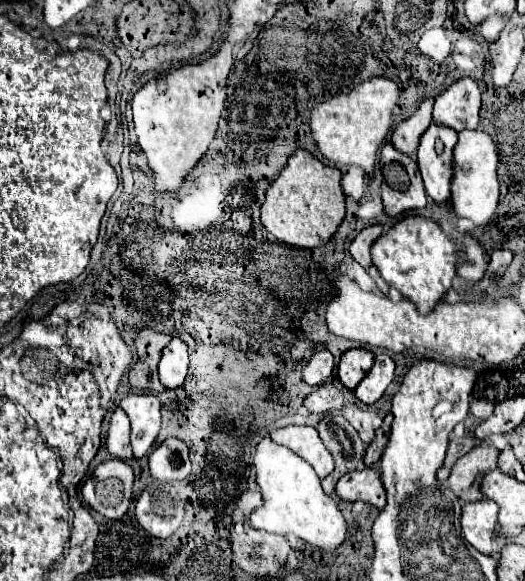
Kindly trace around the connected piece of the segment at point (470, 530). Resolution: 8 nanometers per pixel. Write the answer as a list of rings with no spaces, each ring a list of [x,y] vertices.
[[[490,499],[464,505],[462,535],[464,539],[484,555],[490,555],[494,541],[494,527],[498,519],[498,505]]]

